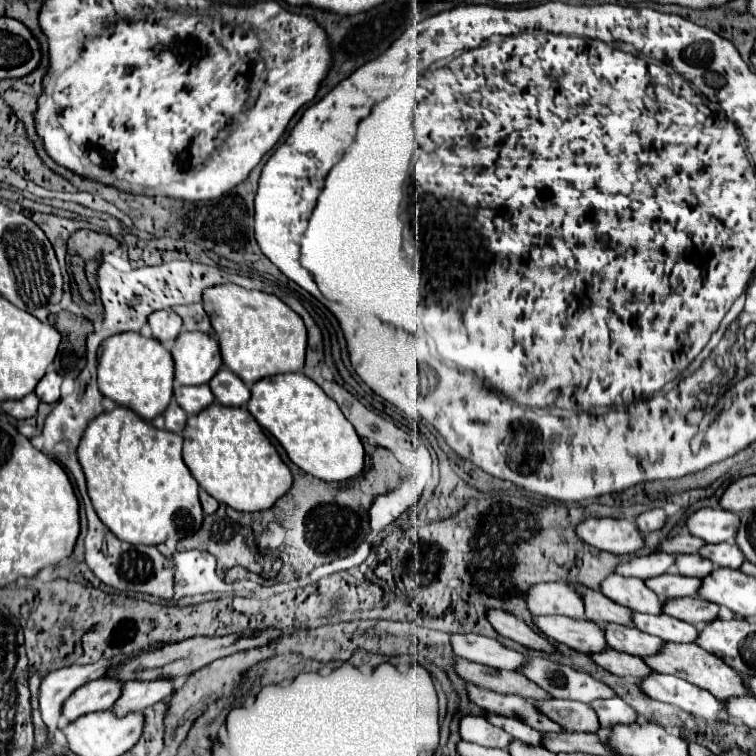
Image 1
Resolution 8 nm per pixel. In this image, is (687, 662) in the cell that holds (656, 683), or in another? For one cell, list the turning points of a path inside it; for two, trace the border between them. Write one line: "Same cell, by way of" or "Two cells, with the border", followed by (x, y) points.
Two cells, with the border (655, 672), (675, 675), (688, 683), (693, 683), (696, 687), (706, 689), (714, 697), (727, 702)

